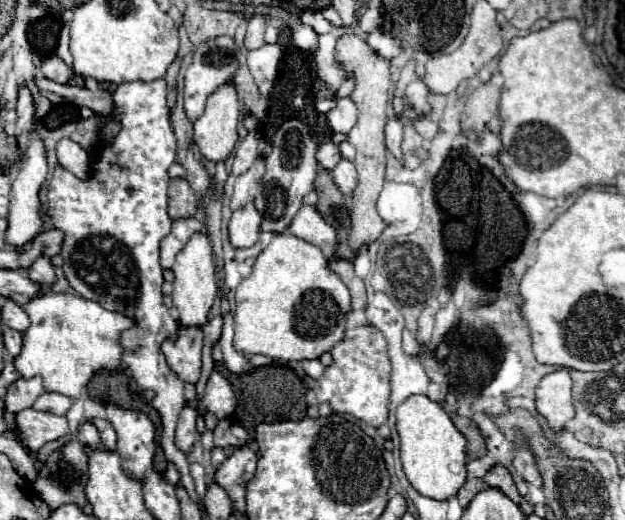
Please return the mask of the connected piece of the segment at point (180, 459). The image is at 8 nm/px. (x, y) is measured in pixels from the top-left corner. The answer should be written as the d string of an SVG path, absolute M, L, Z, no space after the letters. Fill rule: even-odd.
M160 78L156 82L126 82L116 88L112 94L112 120L120 122L120 132L104 142L102 146L94 148L92 156L92 172L86 180L76 178L72 172L62 168L60 164L54 168L54 176L48 186L48 216L52 220L52 226L64 234L60 256L64 260L62 270L70 286L88 300L98 302L100 306L108 310L122 312L126 316L132 316L136 320L136 328L126 330L120 338L120 344L124 346L124 362L130 368L132 378L138 382L142 390L152 390L152 408L160 414L162 420L162 448L170 462L176 464L182 478L180 484L188 490L190 498L200 504L200 498L194 490L192 476L188 472L188 458L174 446L174 428L178 422L178 414L184 408L184 382L180 382L168 368L166 358L160 350L164 342L172 342L178 334L178 322L174 318L174 312L164 304L162 294L162 268L160 268L160 242L170 234L172 218L168 214L168 168L176 158L176 136L170 122L170 108L168 108L168 86Z

